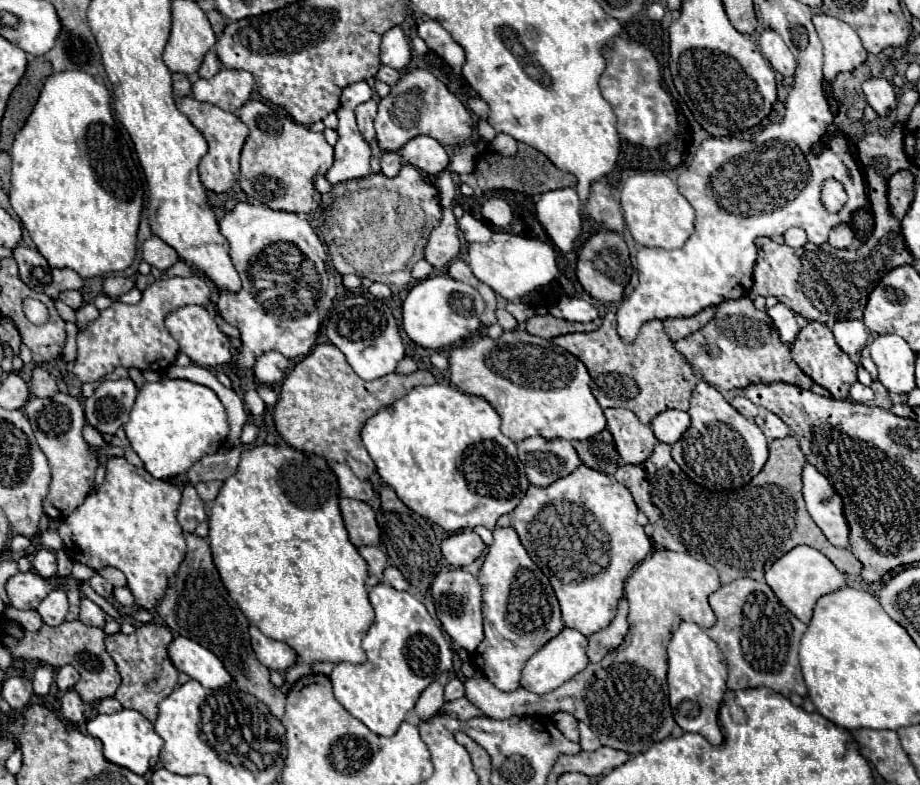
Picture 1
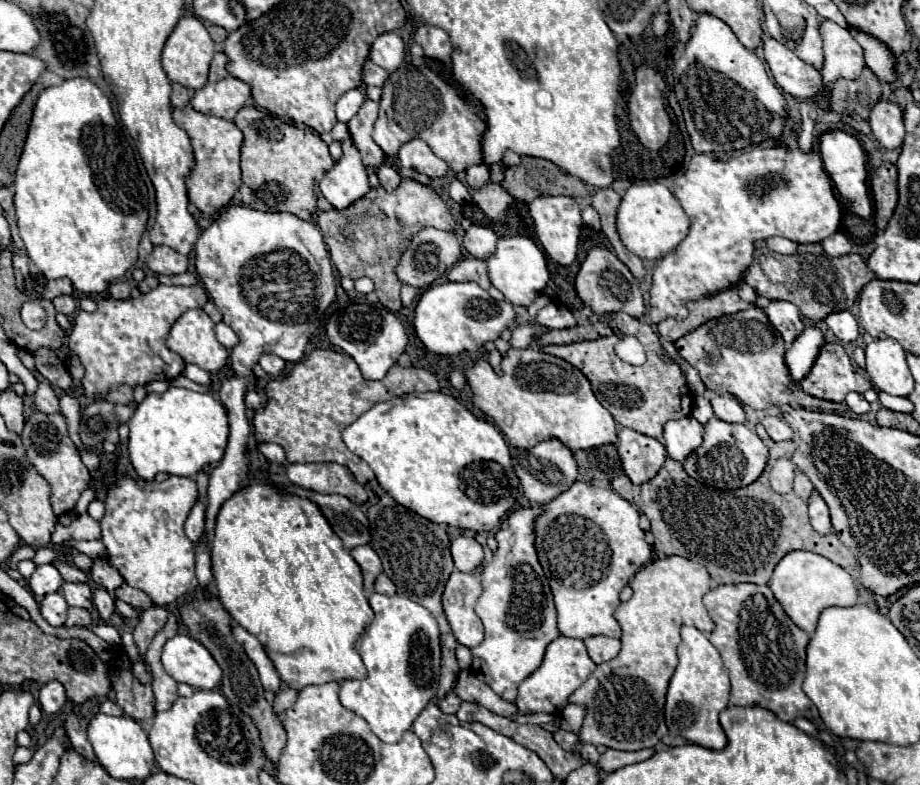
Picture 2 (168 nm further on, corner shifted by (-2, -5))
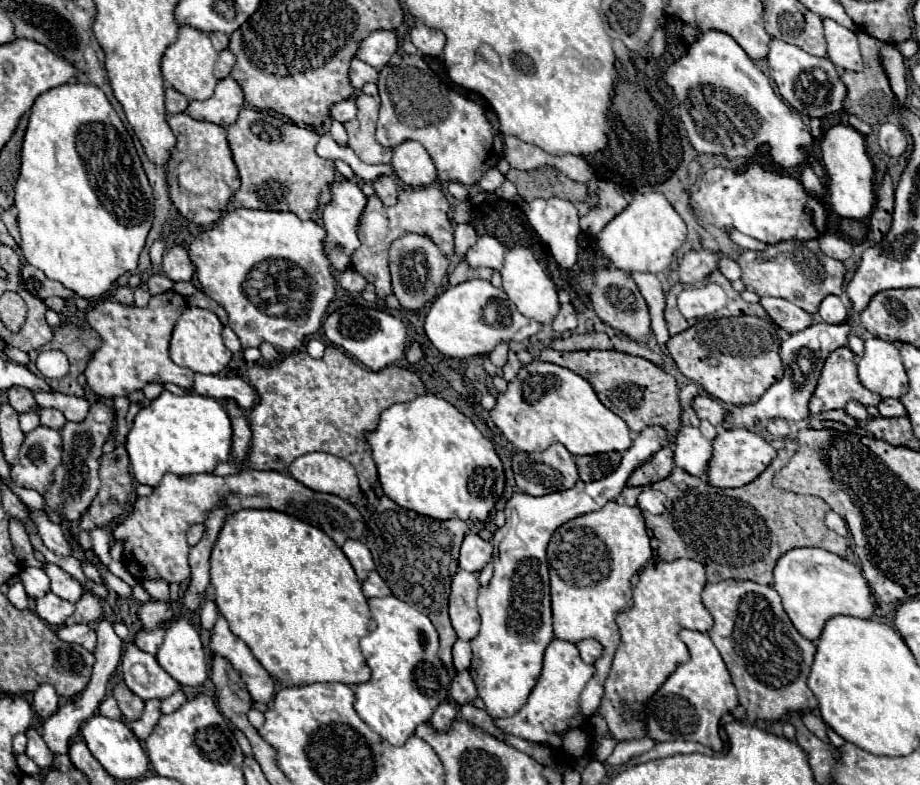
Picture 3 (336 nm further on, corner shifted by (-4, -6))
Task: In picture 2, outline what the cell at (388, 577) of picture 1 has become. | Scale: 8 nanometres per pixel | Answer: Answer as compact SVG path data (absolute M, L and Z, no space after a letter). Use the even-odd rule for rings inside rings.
M381 573L379 577L377 577L377 581L375 581L375 591L377 593L385 593L385 595L395 595L395 585L393 585L393 581L385 575L385 573Z

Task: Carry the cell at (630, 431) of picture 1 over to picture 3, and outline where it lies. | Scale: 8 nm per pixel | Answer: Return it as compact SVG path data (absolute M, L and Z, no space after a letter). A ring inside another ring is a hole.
M669 446L661 448L659 452L655 452L643 466L635 468L633 474L629 476L629 486L645 486L645 484L653 484L657 480L663 480L669 476L673 468L673 450Z

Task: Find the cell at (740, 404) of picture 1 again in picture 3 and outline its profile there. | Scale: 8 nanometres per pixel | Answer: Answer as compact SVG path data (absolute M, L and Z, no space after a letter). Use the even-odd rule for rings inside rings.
M699 394L693 402L693 408L701 420L709 420L717 428L723 426L723 418L727 416L727 406L721 400L709 394Z

